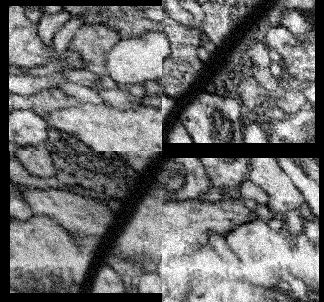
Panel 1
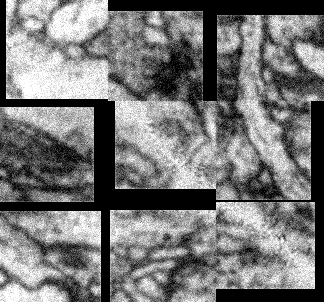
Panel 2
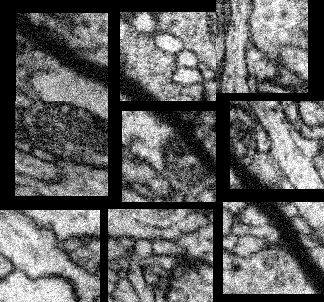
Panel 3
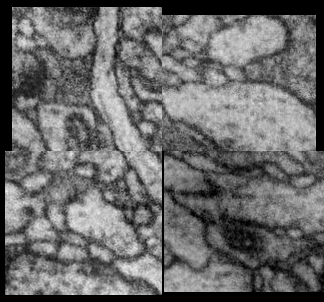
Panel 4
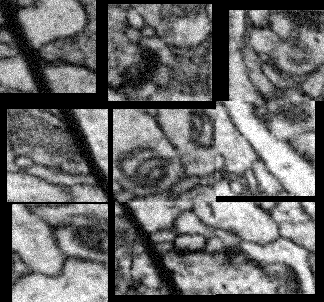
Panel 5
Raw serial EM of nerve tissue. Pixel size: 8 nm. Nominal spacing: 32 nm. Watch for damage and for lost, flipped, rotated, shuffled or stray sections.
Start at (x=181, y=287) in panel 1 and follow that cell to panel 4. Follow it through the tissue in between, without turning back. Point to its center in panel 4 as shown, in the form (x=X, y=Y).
(x=319, y=262)

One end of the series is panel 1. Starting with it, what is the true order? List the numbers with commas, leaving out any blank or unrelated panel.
1, 5, 4, 2, 3

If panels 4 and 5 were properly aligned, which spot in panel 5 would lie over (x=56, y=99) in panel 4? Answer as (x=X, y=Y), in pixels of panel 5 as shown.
(x=169, y=89)

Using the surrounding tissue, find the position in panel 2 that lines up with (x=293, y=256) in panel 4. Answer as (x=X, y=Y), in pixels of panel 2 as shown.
(x=135, y=273)

